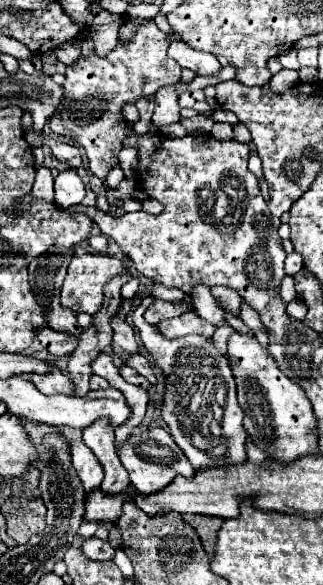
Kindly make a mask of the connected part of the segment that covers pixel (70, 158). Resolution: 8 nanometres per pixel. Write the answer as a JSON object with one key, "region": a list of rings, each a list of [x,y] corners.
{"region":[[[42,134],[42,140],[44,140],[46,146],[50,146],[50,152],[54,154],[54,158],[56,158],[58,162],[68,164],[70,168],[78,168],[78,166],[82,164],[82,154],[80,154],[80,150],[78,150],[76,146],[72,146],[72,144],[62,144],[62,142],[52,140],[52,138],[48,138],[48,136],[44,136],[44,134]]]}

